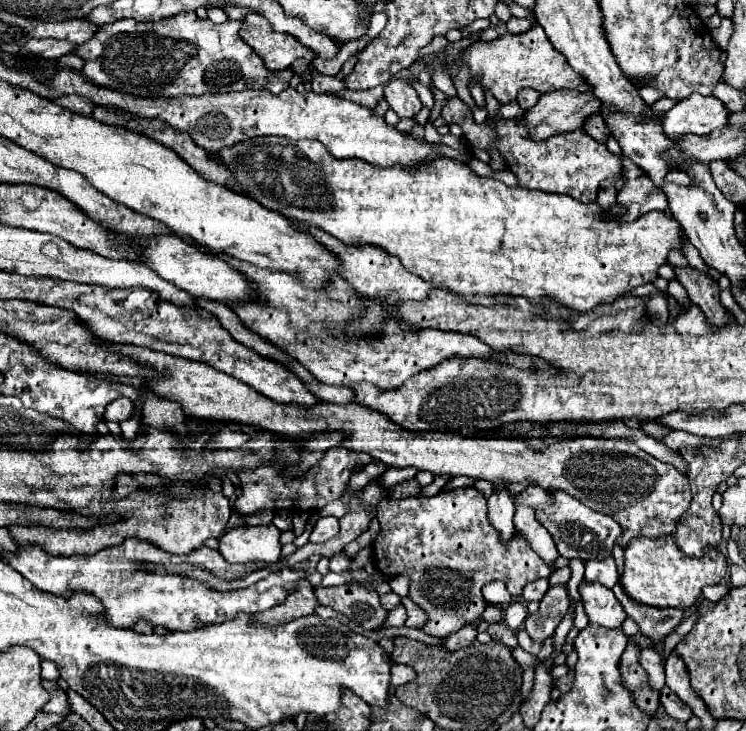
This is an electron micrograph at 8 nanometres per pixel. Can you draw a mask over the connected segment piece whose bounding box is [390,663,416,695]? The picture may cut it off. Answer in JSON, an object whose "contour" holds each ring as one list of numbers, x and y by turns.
{"contour":[[394,663,394,667,390,667,390,695,394,695,398,685,404,685,404,683,412,681,414,677,416,677,416,673,414,673,412,667]]}

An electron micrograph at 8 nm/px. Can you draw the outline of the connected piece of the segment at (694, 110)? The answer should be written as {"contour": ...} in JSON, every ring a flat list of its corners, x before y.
{"contour":[[692,93,666,113,662,127,670,139,676,139,684,133,710,135,712,131,722,129,726,123,728,111,722,101,716,97,702,97,698,93]]}

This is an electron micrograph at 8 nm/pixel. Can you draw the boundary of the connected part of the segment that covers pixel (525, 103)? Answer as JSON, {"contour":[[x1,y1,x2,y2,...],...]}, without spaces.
{"contour":[[522,89,520,93,518,93,518,103,520,103,520,107,522,109,530,109,530,107,534,107,534,101,538,101,538,91,534,91,534,89]]}

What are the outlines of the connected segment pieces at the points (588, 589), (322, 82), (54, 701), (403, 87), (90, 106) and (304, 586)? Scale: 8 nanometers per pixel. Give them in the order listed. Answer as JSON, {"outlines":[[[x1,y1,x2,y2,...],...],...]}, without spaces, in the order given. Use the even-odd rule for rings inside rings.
{"outlines":[[[582,581,578,585,578,593,580,593,580,601,584,605,584,611,590,623,596,623,608,629,616,629,626,619,626,611,614,597,612,589,602,587,600,583]],[[318,73,312,75,312,83,310,85,312,85,312,91,326,93,326,95,332,95,332,93,344,89,342,81,336,81,334,77,324,77,324,75,318,75]],[[42,681,42,687,46,687,46,691,50,691,50,699,48,699,48,703,44,703,42,711,68,715,70,713,70,705,68,705,66,693,54,681]],[[400,77,384,85,384,99,398,117,414,117,422,109,422,101,418,99,414,87]],[[64,95,60,99,56,99,56,103,62,103,66,109,74,111,74,113,80,113,80,115,92,115,94,111,94,103,86,97,80,97,80,95]],[[302,581,298,591,290,593,288,599,282,605,276,605,264,613,258,613,256,619,264,625,276,625,276,623,286,623,292,617,304,617,304,615,314,615,314,609,318,607,318,599,314,595,314,587,310,581]]]}

